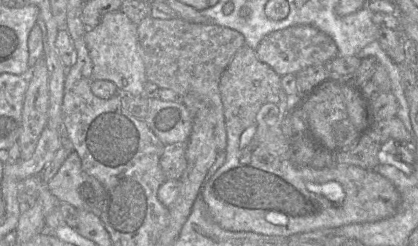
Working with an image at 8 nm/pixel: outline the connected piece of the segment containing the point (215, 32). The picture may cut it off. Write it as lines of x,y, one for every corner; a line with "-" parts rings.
148,16
137,25
137,33
147,81
181,95
192,118
200,107
208,107
208,122
213,126
217,150
225,151
227,131
220,80
237,50
245,45
244,36
228,27
189,22
179,16
171,19

